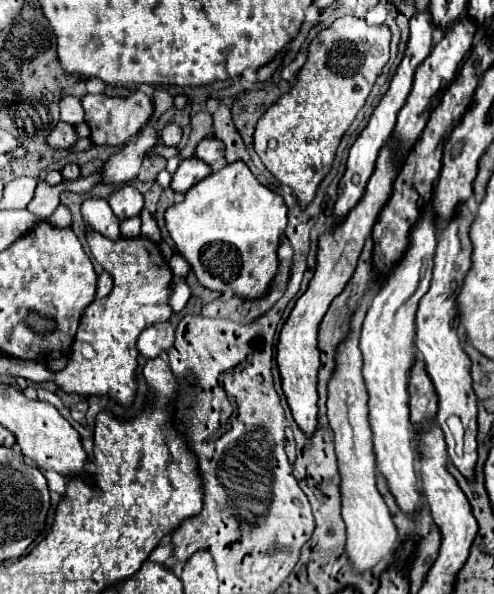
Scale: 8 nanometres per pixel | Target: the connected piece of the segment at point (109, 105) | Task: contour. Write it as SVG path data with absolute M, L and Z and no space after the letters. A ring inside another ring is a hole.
M142 91L132 93L130 97L108 97L108 95L84 95L82 107L86 111L86 123L90 125L94 145L122 145L128 137L136 135L152 119L152 97Z

